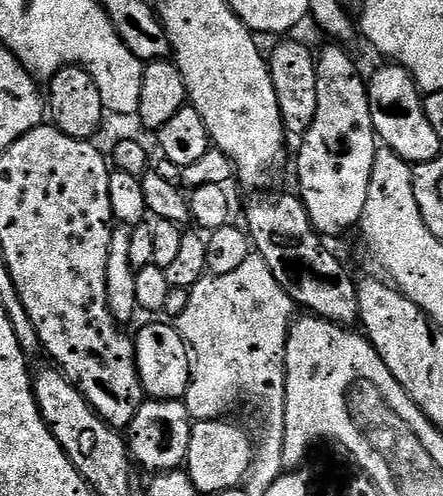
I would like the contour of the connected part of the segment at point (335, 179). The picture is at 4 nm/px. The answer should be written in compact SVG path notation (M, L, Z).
M327 45L323 52L318 52L315 60L315 68L317 69L317 113L313 117L313 125L309 125L309 129L301 137L303 143L299 147L299 188L297 194L303 200L305 209L309 213L309 221L315 227L315 230L324 237L330 235L343 235L351 226L358 224L363 217L363 210L365 209L365 201L367 200L367 190L369 189L369 181L373 173L373 161L375 160L375 153L377 150L377 136L373 129L373 117L369 113L369 101L367 100L367 79L365 75L359 72L357 64L351 60L351 55L347 52L348 48L343 45Z

